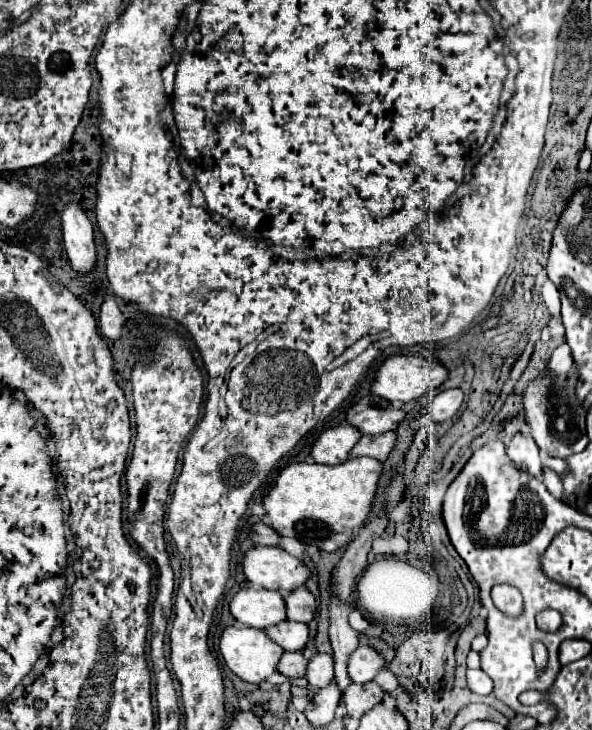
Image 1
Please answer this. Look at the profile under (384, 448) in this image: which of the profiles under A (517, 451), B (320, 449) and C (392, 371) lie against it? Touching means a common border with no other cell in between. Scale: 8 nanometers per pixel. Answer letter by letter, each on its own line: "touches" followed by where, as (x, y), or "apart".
A: apart
B: touches (353, 446)
C: apart

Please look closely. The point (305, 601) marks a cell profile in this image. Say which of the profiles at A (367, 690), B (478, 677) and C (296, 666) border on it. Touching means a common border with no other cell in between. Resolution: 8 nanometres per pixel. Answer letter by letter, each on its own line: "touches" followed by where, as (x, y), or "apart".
A: apart
B: apart
C: apart

